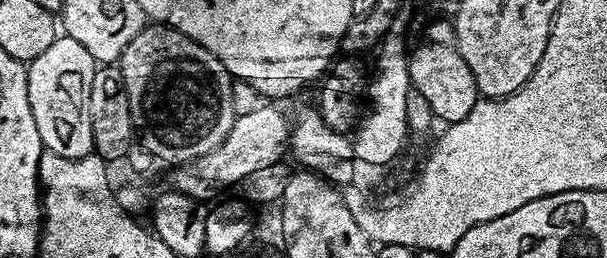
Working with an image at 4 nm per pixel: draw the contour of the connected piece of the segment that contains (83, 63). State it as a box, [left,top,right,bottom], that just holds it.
[27,34,99,159]

